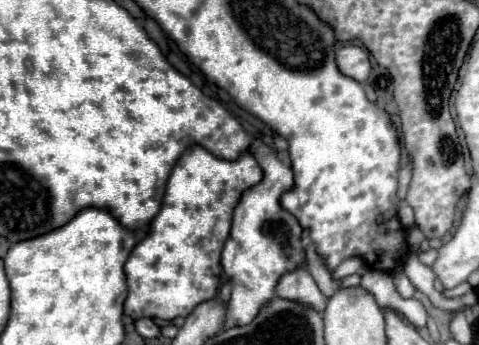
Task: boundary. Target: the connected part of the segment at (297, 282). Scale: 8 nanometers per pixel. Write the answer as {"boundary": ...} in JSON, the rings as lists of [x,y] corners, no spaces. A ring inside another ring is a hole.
{"boundary":[[[298,268],[290,274],[284,274],[280,280],[278,280],[278,286],[276,286],[276,296],[280,298],[286,298],[286,300],[296,300],[296,302],[302,302],[302,304],[308,304],[312,306],[314,310],[322,312],[324,306],[326,306],[326,296],[318,290],[314,278],[310,276],[310,272],[306,268]]]}

